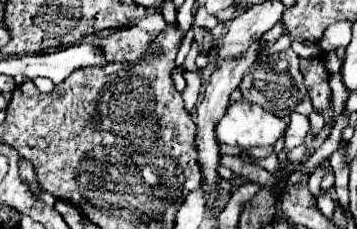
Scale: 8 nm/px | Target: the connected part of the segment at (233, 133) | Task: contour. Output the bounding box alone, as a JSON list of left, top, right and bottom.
[217,101,285,149]

